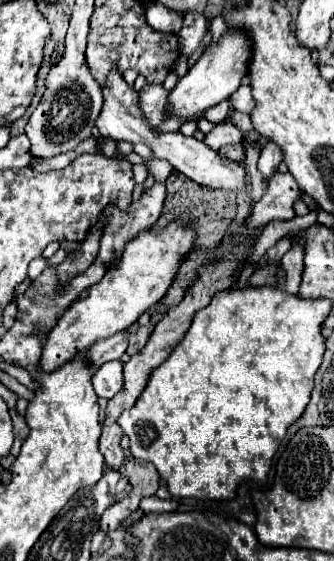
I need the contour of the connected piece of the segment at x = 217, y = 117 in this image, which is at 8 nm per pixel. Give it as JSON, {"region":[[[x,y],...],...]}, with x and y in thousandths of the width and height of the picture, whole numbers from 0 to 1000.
{"region":[[[683,176],[668,178],[650,187],[623,193],[608,203],[593,207],[590,210],[614,210],[644,221],[662,219],[674,214],[686,191],[689,184]]]}

